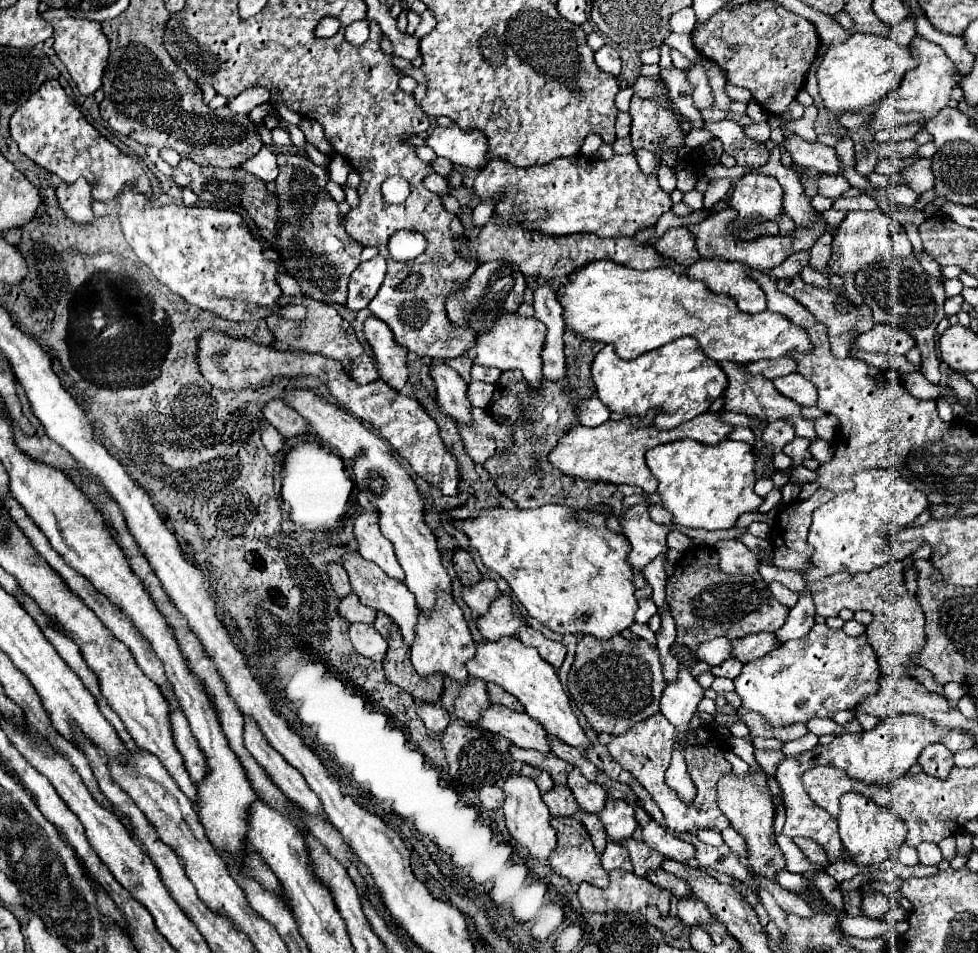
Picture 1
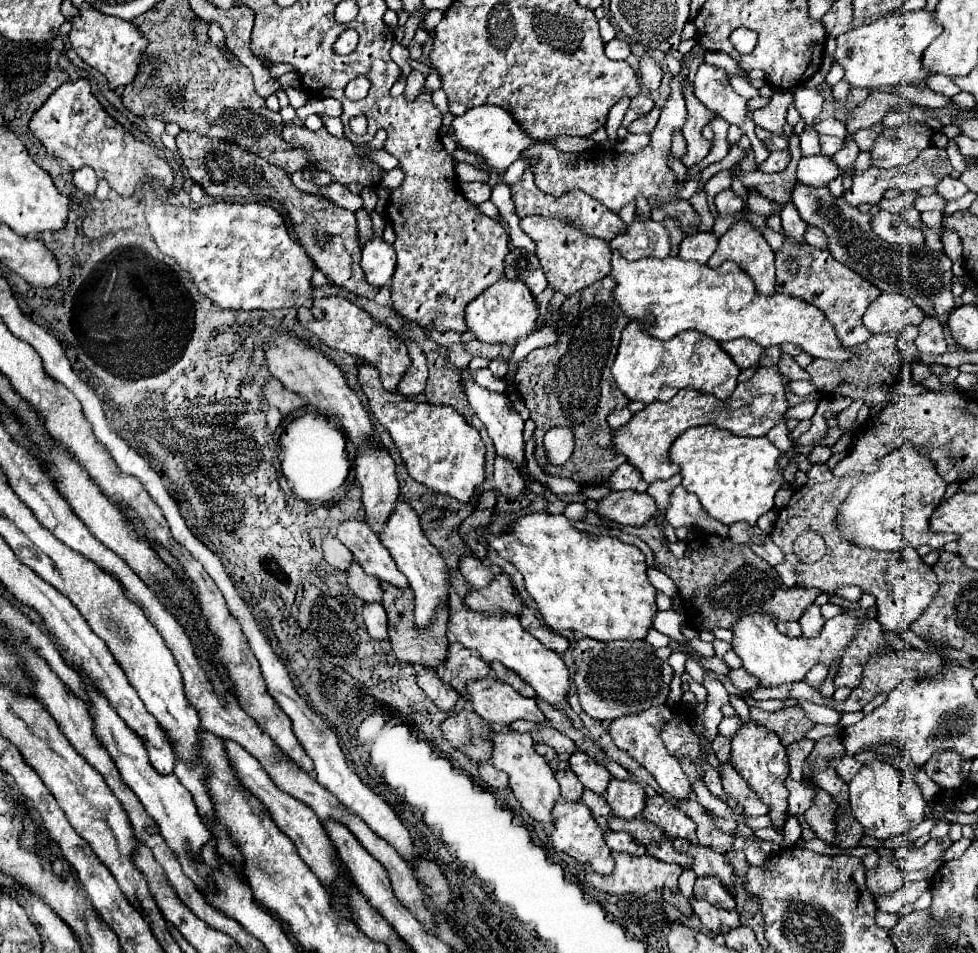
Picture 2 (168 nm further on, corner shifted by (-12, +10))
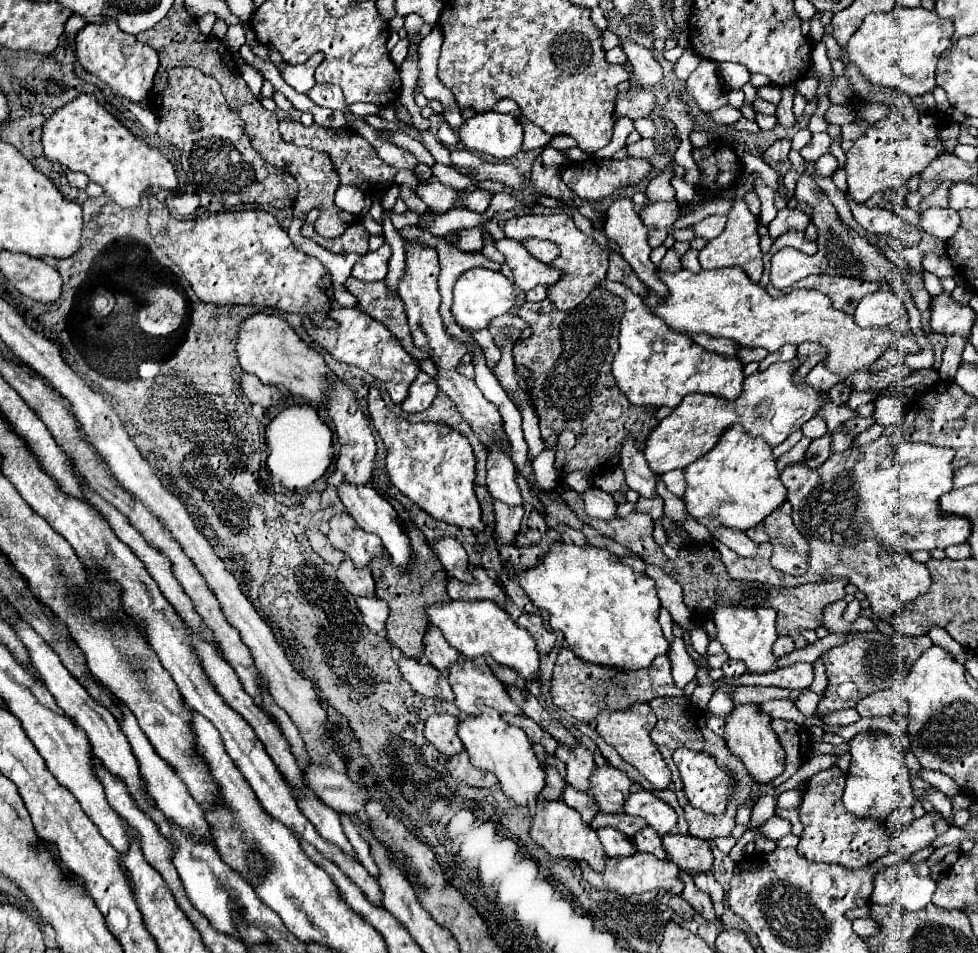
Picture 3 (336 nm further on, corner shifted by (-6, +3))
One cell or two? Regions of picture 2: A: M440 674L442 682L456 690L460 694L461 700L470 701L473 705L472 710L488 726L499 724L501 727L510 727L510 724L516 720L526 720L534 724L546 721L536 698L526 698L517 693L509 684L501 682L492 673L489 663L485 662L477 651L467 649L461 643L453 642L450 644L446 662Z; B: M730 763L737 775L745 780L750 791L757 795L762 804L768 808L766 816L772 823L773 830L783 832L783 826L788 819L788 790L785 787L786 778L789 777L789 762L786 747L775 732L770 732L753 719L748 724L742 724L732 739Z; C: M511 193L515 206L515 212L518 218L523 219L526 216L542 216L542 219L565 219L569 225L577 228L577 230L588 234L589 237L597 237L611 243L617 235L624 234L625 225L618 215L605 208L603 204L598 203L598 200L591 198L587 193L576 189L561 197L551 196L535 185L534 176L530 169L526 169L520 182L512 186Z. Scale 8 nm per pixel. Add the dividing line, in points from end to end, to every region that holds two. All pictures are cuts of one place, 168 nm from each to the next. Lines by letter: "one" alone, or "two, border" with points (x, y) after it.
A: two, border (491, 673), (480, 679), (470, 680), (466, 684), (465, 689), (470, 700)
B: one
C: one

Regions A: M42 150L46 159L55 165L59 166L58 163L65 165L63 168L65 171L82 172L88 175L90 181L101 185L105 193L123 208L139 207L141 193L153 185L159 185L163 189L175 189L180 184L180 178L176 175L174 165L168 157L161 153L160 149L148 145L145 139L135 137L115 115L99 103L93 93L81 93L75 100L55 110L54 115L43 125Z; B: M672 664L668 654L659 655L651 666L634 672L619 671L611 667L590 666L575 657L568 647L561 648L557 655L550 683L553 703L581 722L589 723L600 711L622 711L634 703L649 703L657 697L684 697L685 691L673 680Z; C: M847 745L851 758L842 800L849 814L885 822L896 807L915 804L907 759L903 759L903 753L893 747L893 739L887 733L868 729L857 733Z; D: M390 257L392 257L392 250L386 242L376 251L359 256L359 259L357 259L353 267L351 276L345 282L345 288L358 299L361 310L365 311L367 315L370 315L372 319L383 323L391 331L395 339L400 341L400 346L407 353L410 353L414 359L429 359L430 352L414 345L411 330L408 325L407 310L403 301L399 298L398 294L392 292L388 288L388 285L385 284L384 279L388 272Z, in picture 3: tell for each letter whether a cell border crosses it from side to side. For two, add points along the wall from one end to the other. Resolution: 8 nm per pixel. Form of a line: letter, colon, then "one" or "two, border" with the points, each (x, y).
A: one
B: one
C: one
D: two, border (351, 276), (363, 281), (383, 280)

